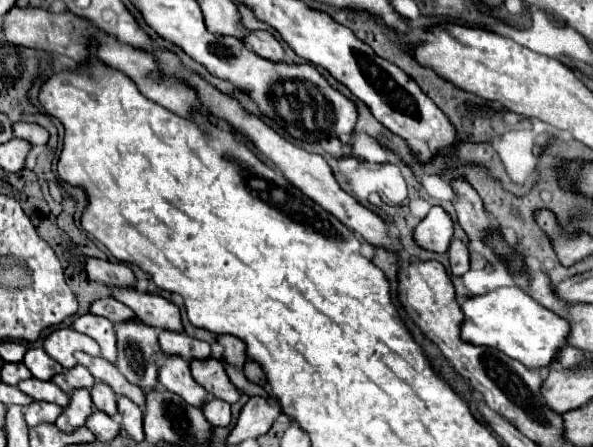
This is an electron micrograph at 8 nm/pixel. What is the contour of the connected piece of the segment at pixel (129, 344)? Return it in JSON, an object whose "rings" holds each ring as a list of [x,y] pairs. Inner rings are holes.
{"rings":[[[140,319],[120,321],[114,329],[118,347],[116,367],[130,383],[142,389],[154,389],[158,365],[164,361],[156,329]]]}

